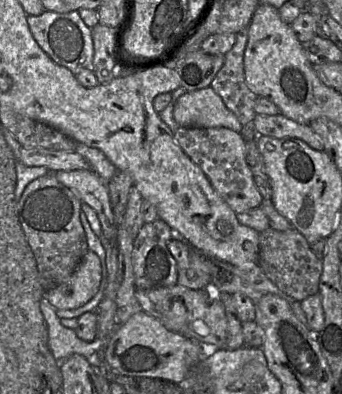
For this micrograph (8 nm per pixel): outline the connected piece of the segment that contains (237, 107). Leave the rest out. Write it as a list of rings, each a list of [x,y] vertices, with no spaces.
[[[248,27],[236,34],[232,49],[224,55],[224,63],[210,87],[237,117],[241,125],[251,126],[256,116],[258,96],[247,86],[244,76],[244,52],[248,40]]]

